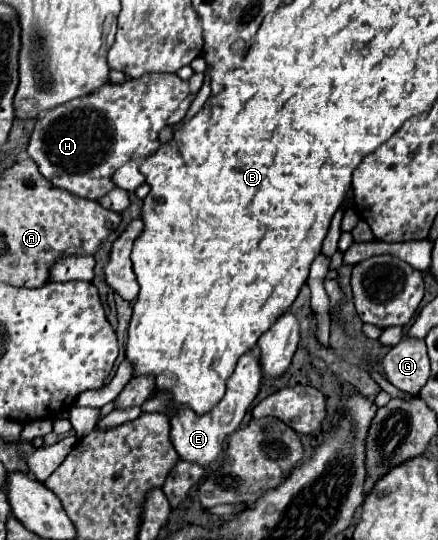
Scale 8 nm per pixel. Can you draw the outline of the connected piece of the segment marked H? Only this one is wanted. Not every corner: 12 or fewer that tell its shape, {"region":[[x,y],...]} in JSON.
{"region":[[177,74],[105,84],[37,120],[27,154],[99,200],[189,96]]}

